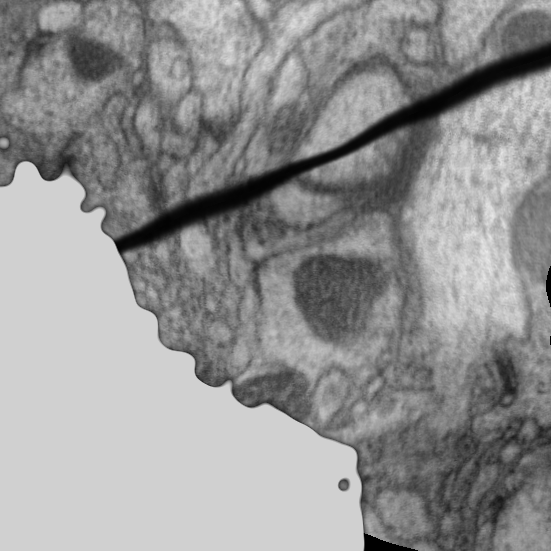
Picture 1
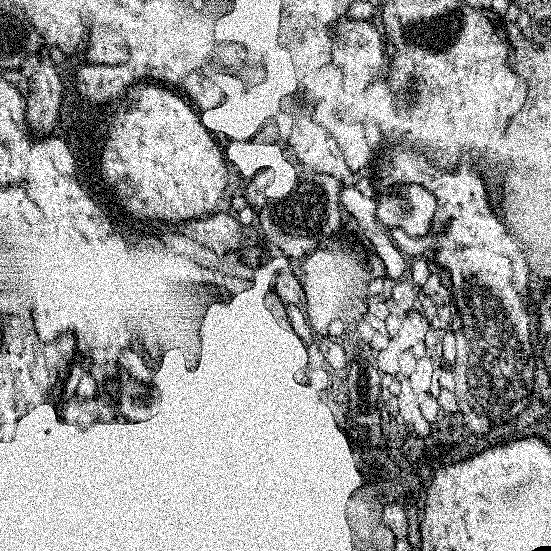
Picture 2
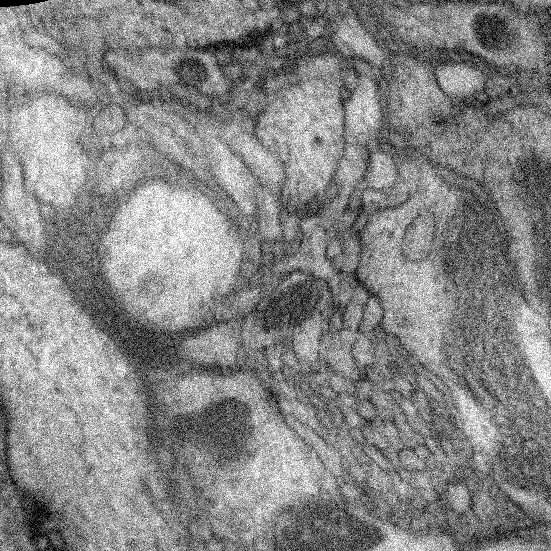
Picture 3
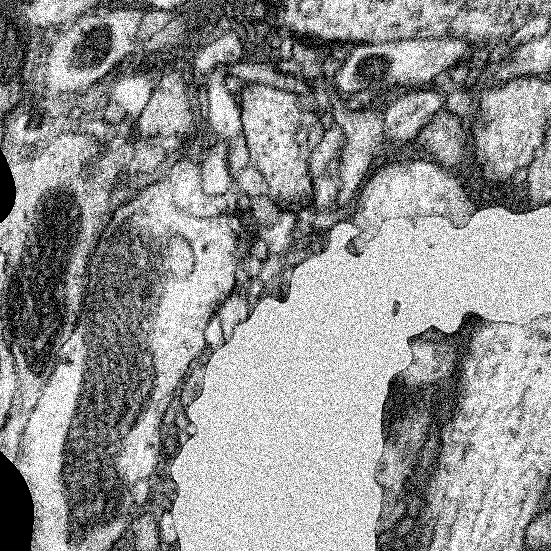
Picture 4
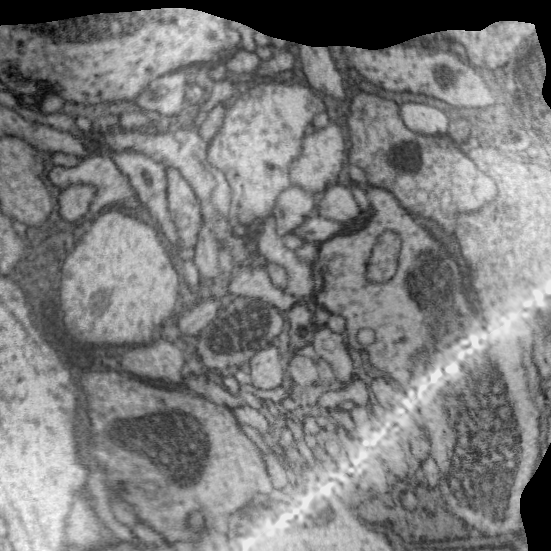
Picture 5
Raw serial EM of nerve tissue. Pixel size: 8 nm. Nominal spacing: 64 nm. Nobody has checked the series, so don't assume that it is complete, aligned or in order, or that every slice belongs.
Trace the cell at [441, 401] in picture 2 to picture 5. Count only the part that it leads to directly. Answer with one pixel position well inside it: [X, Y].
[431, 470]

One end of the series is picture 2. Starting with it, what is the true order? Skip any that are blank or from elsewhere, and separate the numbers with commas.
2, 1, 5, 3, 4

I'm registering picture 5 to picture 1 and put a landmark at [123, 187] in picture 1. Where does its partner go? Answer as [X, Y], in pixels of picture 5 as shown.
[367, 272]

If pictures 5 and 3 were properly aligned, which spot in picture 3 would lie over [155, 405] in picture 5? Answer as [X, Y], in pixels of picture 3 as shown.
[212, 395]

